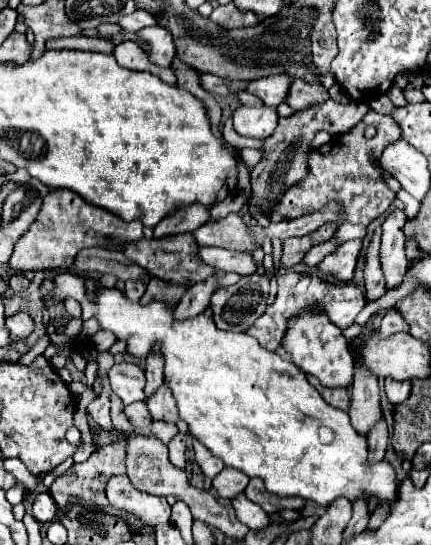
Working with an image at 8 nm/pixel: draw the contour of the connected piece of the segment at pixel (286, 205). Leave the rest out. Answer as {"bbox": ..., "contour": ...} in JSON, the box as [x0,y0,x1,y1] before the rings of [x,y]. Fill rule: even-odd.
{"bbox":[269,108,401,226],"contour":[[[369,108],[363,120],[355,128],[351,128],[341,136],[335,136],[331,142],[311,152],[309,156],[311,172],[307,180],[297,182],[293,188],[289,188],[289,192],[285,192],[285,196],[277,202],[277,208],[273,208],[273,212],[269,214],[269,220],[283,222],[283,220],[299,218],[303,214],[313,214],[323,210],[329,202],[337,202],[341,206],[341,216],[345,218],[345,222],[367,226],[373,218],[381,216],[395,200],[395,192],[387,188],[387,184],[381,180],[381,174],[371,164],[369,152],[381,156],[383,148],[395,142],[399,136],[401,136],[399,124],[393,118],[377,114],[373,108]],[[369,126],[377,130],[377,134],[371,140],[363,136]]]}

